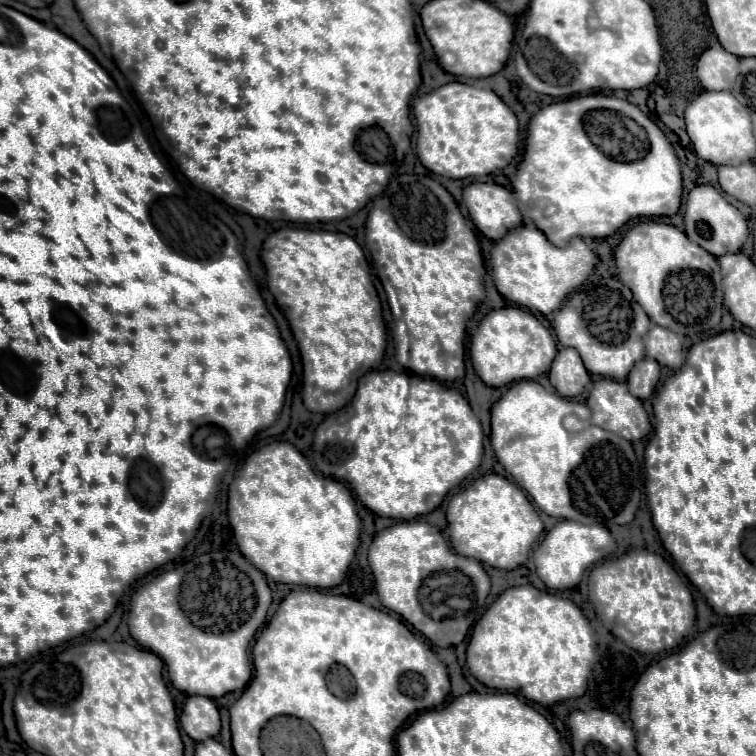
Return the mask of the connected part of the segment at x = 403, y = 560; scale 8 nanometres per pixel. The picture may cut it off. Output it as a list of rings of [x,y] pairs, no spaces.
[[[400,521],[380,531],[368,551],[374,589],[380,603],[402,615],[438,647],[458,645],[482,615],[490,577],[476,559],[452,553],[438,527],[424,521]]]

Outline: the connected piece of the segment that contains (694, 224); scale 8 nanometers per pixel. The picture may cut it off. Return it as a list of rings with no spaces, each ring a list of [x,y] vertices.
[[[700,185],[694,187],[688,193],[686,199],[686,213],[684,213],[684,231],[686,235],[698,243],[702,249],[712,253],[714,257],[726,255],[726,253],[738,253],[748,237],[748,223],[744,215],[730,205],[712,185]]]

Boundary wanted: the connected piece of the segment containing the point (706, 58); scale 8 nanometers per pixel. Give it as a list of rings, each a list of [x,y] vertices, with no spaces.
[[[722,47],[706,49],[698,59],[698,79],[706,91],[724,91],[732,89],[738,77],[738,63],[736,55],[730,55]]]

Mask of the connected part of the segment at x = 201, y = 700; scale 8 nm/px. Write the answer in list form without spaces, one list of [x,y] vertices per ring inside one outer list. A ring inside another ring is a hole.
[[[200,695],[188,697],[180,713],[180,725],[194,741],[216,737],[220,733],[220,715],[214,701]]]

